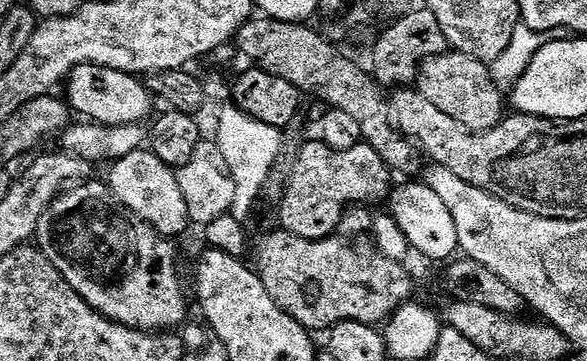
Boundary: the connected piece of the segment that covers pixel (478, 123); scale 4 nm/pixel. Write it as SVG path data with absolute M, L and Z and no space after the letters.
M450 51L442 57L432 57L421 67L419 92L432 106L459 123L470 133L486 133L494 129L506 116L507 101L489 74L490 66L466 53Z

